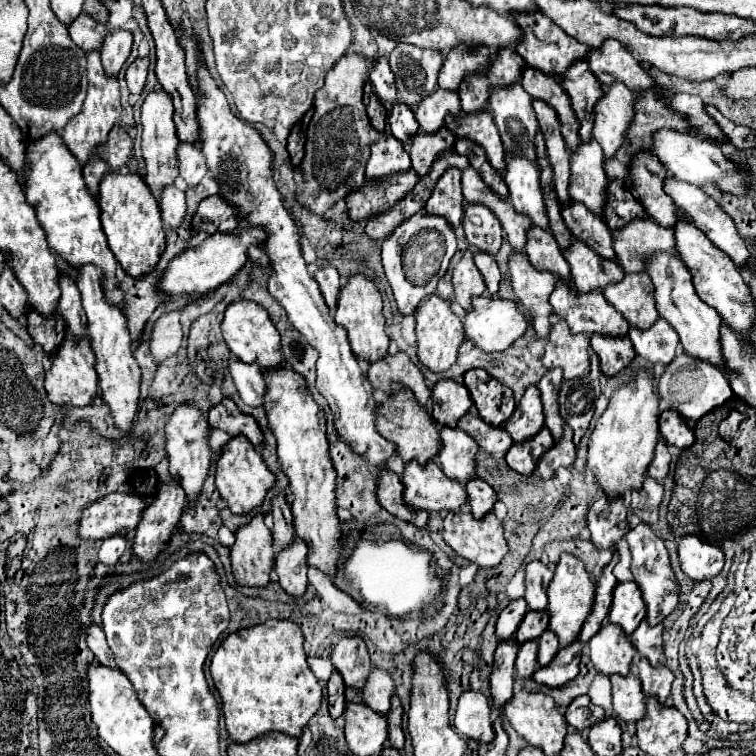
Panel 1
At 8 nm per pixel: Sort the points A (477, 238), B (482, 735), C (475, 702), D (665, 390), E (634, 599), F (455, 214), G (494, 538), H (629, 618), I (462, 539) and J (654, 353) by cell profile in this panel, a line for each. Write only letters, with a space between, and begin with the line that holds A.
A
B C
D
E H
F
G I
J

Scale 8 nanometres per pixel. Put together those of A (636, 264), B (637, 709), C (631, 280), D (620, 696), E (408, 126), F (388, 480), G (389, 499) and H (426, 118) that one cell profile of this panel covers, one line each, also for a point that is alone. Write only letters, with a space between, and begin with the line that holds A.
A
B D
C
E
F G
H

